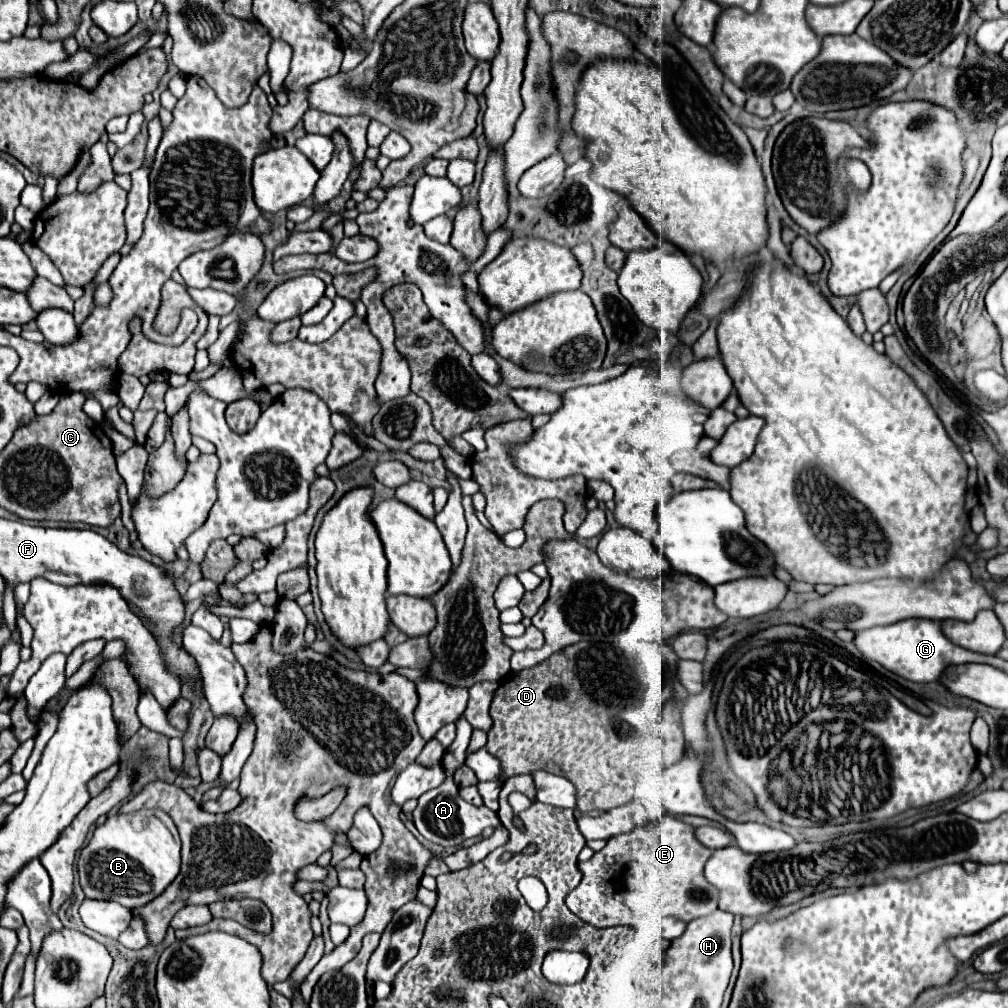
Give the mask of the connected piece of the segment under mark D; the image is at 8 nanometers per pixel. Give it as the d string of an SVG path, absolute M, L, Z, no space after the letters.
M578 642L568 646L562 652L556 652L550 656L544 664L538 664L530 670L512 672L506 680L502 680L500 688L494 694L490 716L494 720L492 730L488 732L488 752L494 754L502 762L502 772L506 778L516 774L532 774L536 770L544 770L550 774L558 774L568 778L576 790L578 790L578 810L590 812L590 810L610 810L624 806L632 800L644 800L650 802L652 808L660 808L660 816L652 822L646 822L642 826L654 826L664 814L672 816L704 816L708 820L714 820L722 826L726 826L734 838L736 844L750 854L764 854L764 852L780 852L790 850L796 842L790 834L770 828L766 824L758 822L734 822L722 816L714 810L712 802L706 798L704 786L702 786L702 768L704 768L704 754L706 748L712 748L712 742L708 738L706 730L706 714L710 710L710 696L698 694L696 696L696 712L684 712L684 734L692 736L688 740L700 740L696 746L698 750L690 750L682 762L676 764L676 748L684 748L684 736L676 740L676 718L648 718L646 714L634 714L636 708L642 706L644 690L638 684L638 678L634 674L632 664L626 660L624 652L620 648L614 648L608 642Z

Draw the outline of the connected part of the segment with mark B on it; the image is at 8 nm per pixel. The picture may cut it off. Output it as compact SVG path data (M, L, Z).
M110 810L106 822L96 826L90 842L78 858L78 878L86 898L114 900L134 910L148 904L164 892L164 888L180 872L180 838L168 828L154 810L138 810L116 814Z

